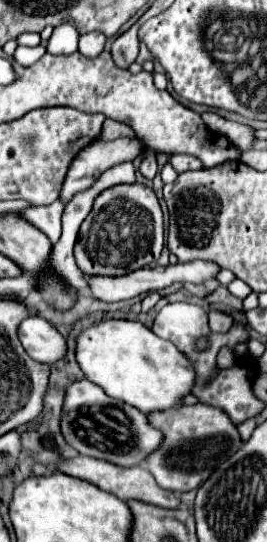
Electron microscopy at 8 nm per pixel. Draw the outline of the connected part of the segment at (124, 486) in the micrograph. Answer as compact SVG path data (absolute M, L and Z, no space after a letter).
M78 457L78 459L70 459L70 463L60 463L58 471L72 475L72 477L80 477L86 479L90 483L94 483L96 487L100 487L102 491L108 491L112 495L116 495L120 501L142 501L142 503L150 503L156 507L164 507L164 509L178 509L180 507L180 497L174 491L162 489L158 487L158 483L154 483L154 477L150 475L150 471L146 471L144 467L132 467L132 469L122 469L122 467L114 467L112 463L102 463L98 459L86 459L86 457Z

